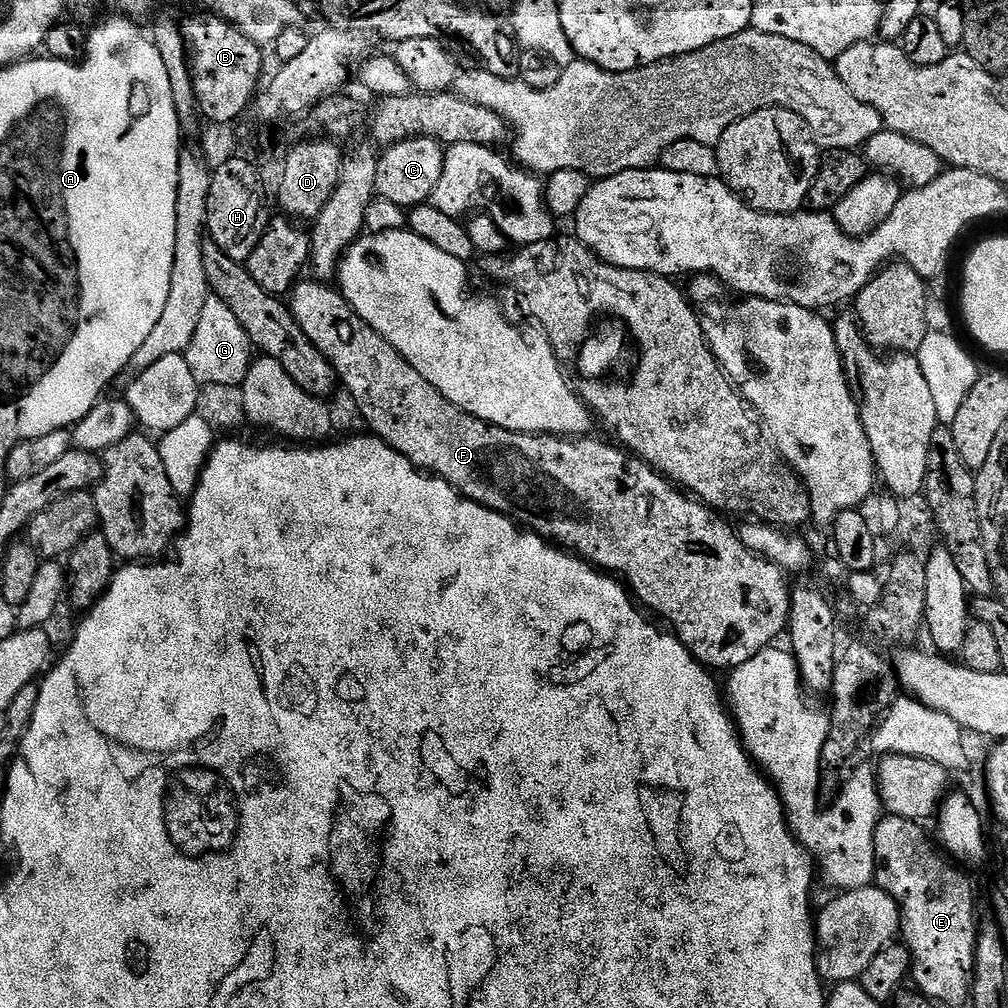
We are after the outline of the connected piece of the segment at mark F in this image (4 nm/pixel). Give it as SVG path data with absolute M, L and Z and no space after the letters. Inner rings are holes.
M324 282L311 283L297 283L290 293L290 307L298 326L302 328L306 338L314 344L317 350L332 363L332 368L337 374L339 383L343 387L344 384L348 387L348 392L352 395L352 400L356 403L361 418L372 427L369 428L371 435L379 436L381 440L385 440L390 447L398 450L398 454L406 457L414 467L423 470L425 473L440 477L450 486L454 486L454 490L458 490L466 498L470 498L498 514L508 516L511 520L516 521L521 528L534 532L537 536L543 536L545 540L563 548L564 551L571 552L572 555L579 556L581 560L588 561L592 567L622 578L629 593L653 617L663 621L690 650L690 654L694 654L694 658L698 663L703 664L709 670L717 670L716 668L731 670L742 666L742 662L750 662L750 658L754 658L754 654L775 645L779 641L776 639L779 636L781 639L785 635L788 627L788 615L790 614L790 598L792 597L789 577L783 568L780 568L774 562L770 562L764 556L758 556L750 551L740 540L737 529L735 527L732 529L724 521L727 519L721 518L707 504L701 504L699 500L685 494L679 487L669 483L655 468L651 468L643 460L621 450L619 447L613 446L611 443L608 443L609 445L603 444L600 440L592 440L593 438L565 438L530 432L511 432L505 428L488 424L485 420L474 418L470 413L464 412L458 406L451 404L441 392L434 390L434 386L430 386L430 382L426 382L426 378L422 378L422 374L418 374L418 370L414 370L414 366L410 366L410 362L406 362L406 358L402 358L402 354L398 354L398 350L394 350L394 346L390 346L390 342L386 342L386 338L382 338L366 321L358 318L356 311L346 303L343 295L335 287Z

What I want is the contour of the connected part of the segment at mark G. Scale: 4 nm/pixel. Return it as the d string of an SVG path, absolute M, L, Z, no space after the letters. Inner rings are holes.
M210 294L203 306L202 318L199 319L194 338L184 355L201 387L208 385L241 387L254 359L254 347L230 307L218 296Z

